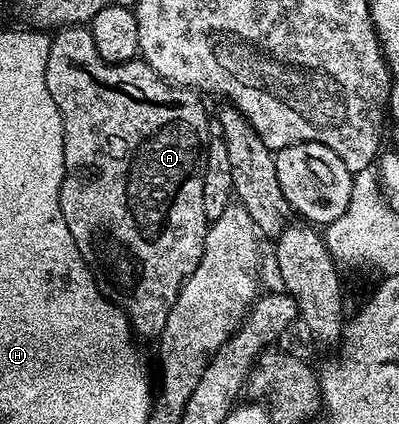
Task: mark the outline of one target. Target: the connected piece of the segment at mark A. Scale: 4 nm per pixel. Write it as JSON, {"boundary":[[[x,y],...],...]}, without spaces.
{"boundary":[[[69,25],[65,28],[55,30],[54,36],[48,43],[48,58],[46,59],[46,87],[50,91],[50,99],[54,99],[54,103],[58,107],[58,111],[62,115],[62,123],[64,124],[64,182],[60,185],[60,206],[62,207],[62,215],[66,219],[66,227],[70,227],[70,235],[74,235],[74,243],[78,247],[78,251],[84,256],[84,262],[87,263],[89,269],[92,270],[97,286],[102,287],[102,292],[108,300],[113,301],[119,309],[124,310],[128,317],[128,324],[131,325],[133,334],[137,338],[152,337],[159,338],[163,328],[166,327],[167,316],[170,315],[171,308],[174,307],[175,300],[178,299],[179,291],[183,287],[183,283],[195,268],[198,267],[202,259],[204,249],[204,237],[207,235],[209,228],[209,220],[202,203],[202,195],[204,194],[204,170],[202,168],[202,154],[205,152],[206,146],[210,140],[210,132],[208,133],[208,113],[204,110],[201,94],[195,89],[186,89],[183,85],[174,85],[171,81],[162,79],[162,75],[158,75],[158,71],[154,71],[142,59],[127,61],[126,63],[118,63],[111,65],[102,59],[102,55],[98,55],[98,51],[94,47],[94,39],[92,38],[91,28],[82,25]]]}

